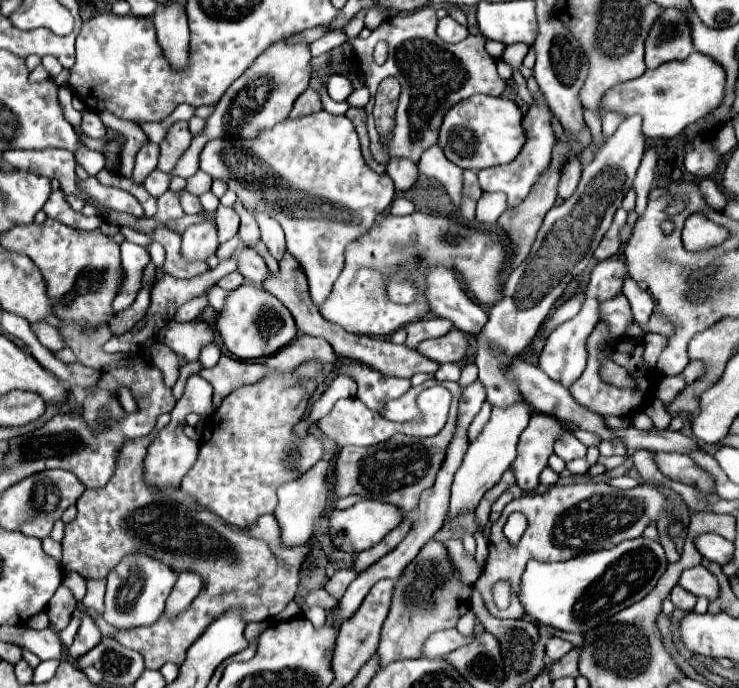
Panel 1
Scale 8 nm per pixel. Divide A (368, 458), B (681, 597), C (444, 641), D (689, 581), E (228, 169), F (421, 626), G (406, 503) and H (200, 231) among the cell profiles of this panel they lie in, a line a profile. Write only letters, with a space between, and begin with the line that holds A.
A G
B
C
D
E
F
H

